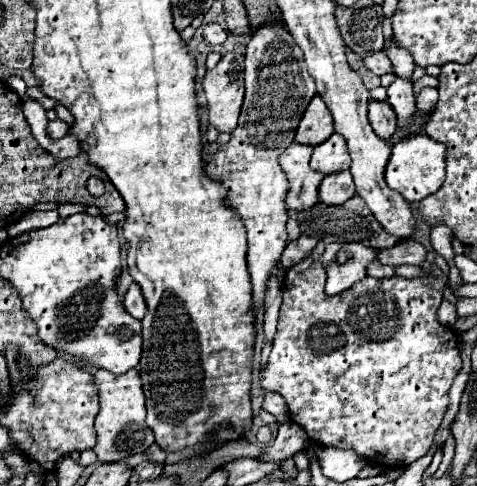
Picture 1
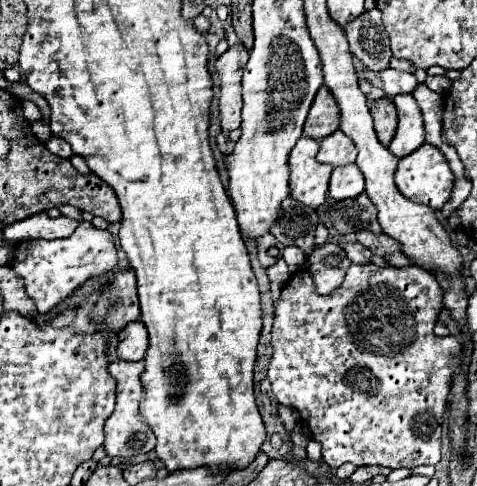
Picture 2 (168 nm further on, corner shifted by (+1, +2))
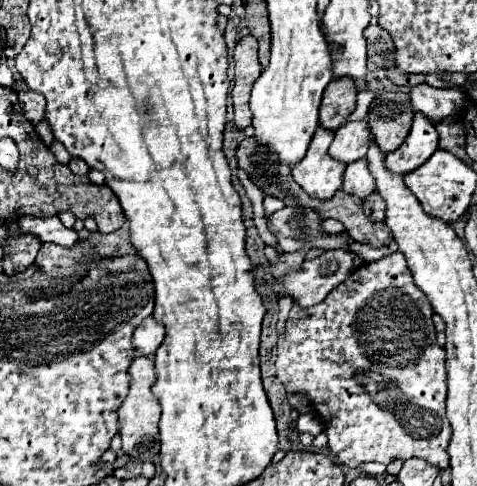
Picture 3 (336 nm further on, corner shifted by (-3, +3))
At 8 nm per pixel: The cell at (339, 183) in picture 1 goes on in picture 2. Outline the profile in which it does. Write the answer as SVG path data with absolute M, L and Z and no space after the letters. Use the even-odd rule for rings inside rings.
M346 164L346 166L334 168L328 192L334 200L356 198L358 194L362 194L364 192L364 176L358 170L358 166L356 164Z

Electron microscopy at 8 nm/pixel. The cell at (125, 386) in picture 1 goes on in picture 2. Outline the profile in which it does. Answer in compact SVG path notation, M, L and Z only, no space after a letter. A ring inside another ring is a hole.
M114 360L110 364L110 374L116 378L118 388L116 388L116 408L114 408L112 416L106 420L106 426L104 426L104 432L106 432L104 446L106 446L108 456L132 458L132 456L138 456L138 454L148 454L156 446L154 432L144 422L144 418L140 416L140 410L138 410L140 400L144 396L144 388L142 388L142 382L140 382L142 372L144 372L144 362Z

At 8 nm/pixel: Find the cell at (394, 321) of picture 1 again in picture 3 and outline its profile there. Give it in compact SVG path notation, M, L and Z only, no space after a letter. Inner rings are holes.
M392 253L380 261L370 261L362 267L358 267L344 283L340 283L336 289L332 289L328 293L328 297L318 303L312 305L308 309L302 309L300 305L292 305L290 309L290 317L286 319L286 327L284 333L278 335L278 359L276 359L276 377L284 383L288 397L290 395L306 395L314 409L320 413L320 417L324 419L324 431L328 438L328 451L332 457L336 457L338 463L350 468L357 468L358 465L367 462L379 462L388 465L396 459L406 461L410 457L420 457L424 461L428 461L430 465L438 467L438 469L446 469L448 467L448 441L450 441L450 423L446 419L444 407L446 407L446 369L444 369L444 349L436 343L436 329L432 323L432 305L428 301L428 297L414 285L412 281L412 273L406 265L404 255Z

